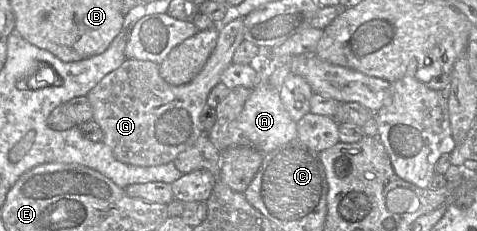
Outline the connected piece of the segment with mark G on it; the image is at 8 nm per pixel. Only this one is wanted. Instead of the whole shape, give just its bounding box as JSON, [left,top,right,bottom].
[86,18,243,166]

